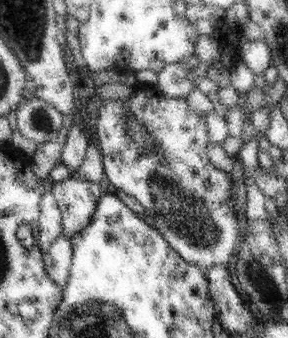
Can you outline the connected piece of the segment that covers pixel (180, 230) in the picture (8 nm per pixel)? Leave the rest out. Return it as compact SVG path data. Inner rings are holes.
M137 84L134 90L127 101L141 113L141 121L153 129L153 137L169 149L169 165L161 169L153 157L141 157L137 161L133 149L125 145L125 137L117 133L117 105L109 105L109 109L101 109L97 115L105 182L108 187L135 197L153 219L152 226L160 230L173 251L185 261L204 272L213 265L229 266L235 259L240 239L239 221L233 221L233 205L225 201L225 189L229 189L229 181L233 179L229 172L217 169L207 156L207 116L191 110L185 98L167 98L157 84ZM205 181L213 181L213 185L205 189Z

